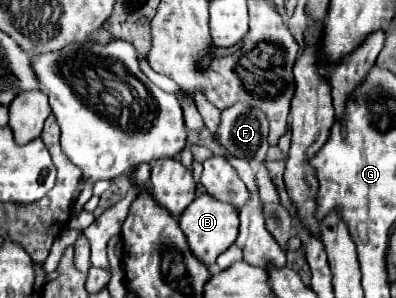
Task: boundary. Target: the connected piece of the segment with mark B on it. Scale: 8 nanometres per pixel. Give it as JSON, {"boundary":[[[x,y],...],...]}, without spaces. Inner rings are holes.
{"boundary":[[[199,195],[189,207],[187,211],[183,211],[183,215],[179,217],[179,225],[181,231],[187,237],[189,249],[191,253],[205,263],[207,267],[211,267],[215,263],[215,259],[235,243],[237,239],[237,227],[239,227],[239,211],[227,203],[219,203],[217,199],[211,199],[211,195]]]}

